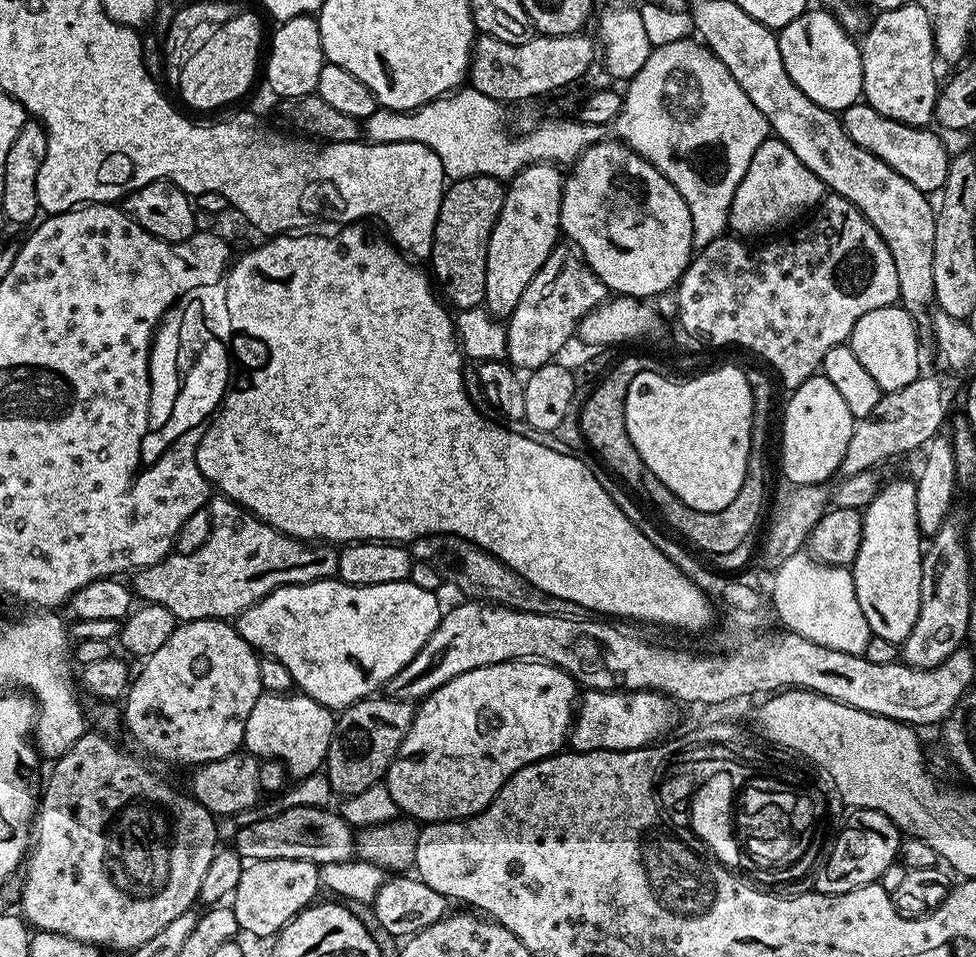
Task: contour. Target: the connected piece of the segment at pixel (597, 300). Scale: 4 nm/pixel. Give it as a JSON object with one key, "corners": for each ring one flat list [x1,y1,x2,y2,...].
{"corners":[[557,246,542,262,542,270,534,274,534,279,530,281,530,286,522,293,522,298,518,301,518,306,514,306,511,316,506,320,506,360,507,363,516,370,531,370,540,368,544,364,553,363,556,356,568,344,568,339,577,335,582,318,590,310,594,310,605,300,609,299,610,293,607,286,590,270,590,266,584,261,575,247]]}

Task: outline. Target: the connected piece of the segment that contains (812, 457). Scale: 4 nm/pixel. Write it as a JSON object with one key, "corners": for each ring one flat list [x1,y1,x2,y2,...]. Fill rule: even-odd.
{"corners":[[823,375,811,376,802,386,791,389,788,405,784,408,784,429,780,432,780,468,789,480,789,485,824,484,832,475,840,472,840,463,846,454,846,446,850,446,850,438,854,427,854,417,846,406,842,394]]}

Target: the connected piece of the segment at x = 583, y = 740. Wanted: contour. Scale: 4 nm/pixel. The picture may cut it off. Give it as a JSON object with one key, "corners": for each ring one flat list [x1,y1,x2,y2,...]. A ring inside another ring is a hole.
{"corners":[[588,690,579,697,570,729,573,752,629,752,663,741,676,724,676,708,662,692,598,692]]}

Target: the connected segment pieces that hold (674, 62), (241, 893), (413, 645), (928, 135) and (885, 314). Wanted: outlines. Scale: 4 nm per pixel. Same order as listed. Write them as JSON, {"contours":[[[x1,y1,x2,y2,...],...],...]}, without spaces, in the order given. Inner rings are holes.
{"contours":[[[648,4,643,8,641,14,634,8,610,8,604,11,600,18,600,36,598,35,598,38,601,45,607,47,605,52,604,49,602,52,602,64,604,60,606,70,612,77,618,80,628,80,636,75,628,84,628,92,623,93,624,105,620,107,620,113,616,115,610,125,611,135,621,144,626,144,636,151,637,156,649,160,676,187,678,194,682,194,692,219,693,245,697,249,701,249,729,231,728,215,730,214,730,202,734,202,734,190,738,190,738,182,742,182,742,178,746,174,746,166,750,166,750,158,754,158,754,150,758,150,758,146,762,146,762,142,769,139,770,129,768,119,764,117,762,110,758,110,758,106,754,106,754,102,750,102,750,98,746,98,742,86,738,86,738,82,734,82,730,70,726,70,726,66,722,66,718,57,703,43,697,42,695,39,692,39,693,41,682,40,688,34,690,36,693,30,692,15,689,11,674,12,656,4],[650,43,657,46,652,53,650,53]],[[286,858,254,860,242,870,230,906,241,933,272,938,317,899,316,891,320,892,321,888,318,867,310,862]],[[339,578,315,580,274,590,235,617,234,627,261,657,282,662,290,670,293,685,303,695,327,708,343,710,379,693,426,646,430,634,440,624,442,607,438,597,436,592,414,586,411,579,378,586,354,586]],[[857,102,845,108,842,121,846,134,854,142,858,142,858,146,870,150,870,154,882,158,886,166,898,170,898,174,902,174,906,182,914,182,914,186,918,186,918,190,925,194,936,194,943,189,948,173,950,151,948,152,947,146,931,132,931,127,894,122,878,114,866,102]],[[888,304,885,308,870,310,858,318,852,328,850,347,866,366,867,372,878,382,881,393,902,390,902,386,910,386,922,374,920,368,920,336,921,333,912,320,912,316,903,306]]]}

